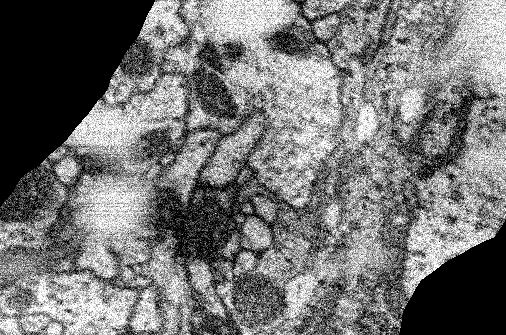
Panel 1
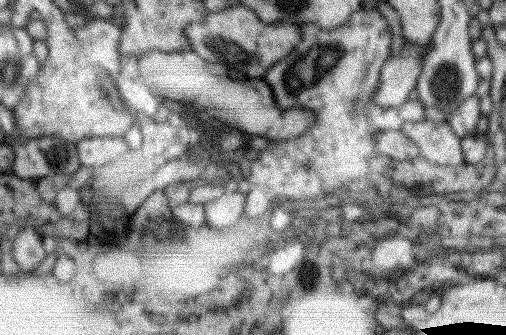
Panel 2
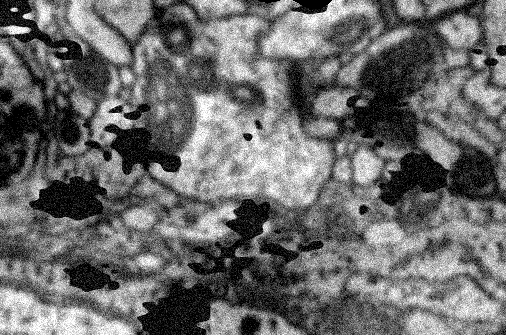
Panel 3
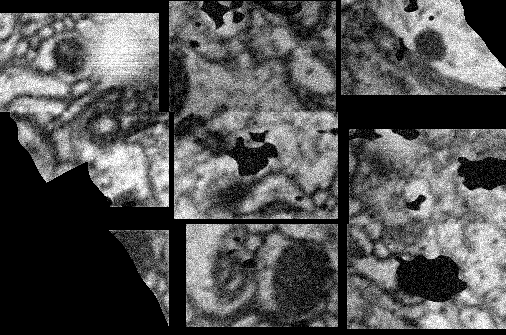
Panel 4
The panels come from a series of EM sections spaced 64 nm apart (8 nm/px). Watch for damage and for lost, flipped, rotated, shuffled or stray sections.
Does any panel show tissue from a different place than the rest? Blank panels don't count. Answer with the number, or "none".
none

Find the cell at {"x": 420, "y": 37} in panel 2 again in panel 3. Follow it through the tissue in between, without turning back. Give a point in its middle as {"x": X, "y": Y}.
{"x": 126, "y": 6}

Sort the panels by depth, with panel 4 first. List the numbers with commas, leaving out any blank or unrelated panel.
4, 3, 1, 2

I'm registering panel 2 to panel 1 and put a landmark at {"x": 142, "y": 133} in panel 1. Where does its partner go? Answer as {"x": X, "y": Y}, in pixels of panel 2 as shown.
{"x": 218, "y": 29}

